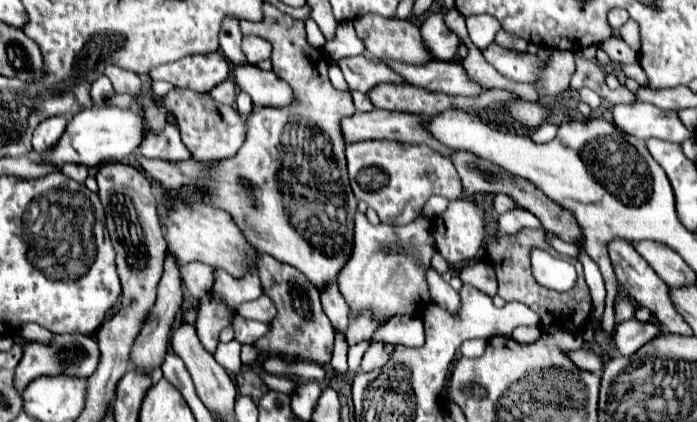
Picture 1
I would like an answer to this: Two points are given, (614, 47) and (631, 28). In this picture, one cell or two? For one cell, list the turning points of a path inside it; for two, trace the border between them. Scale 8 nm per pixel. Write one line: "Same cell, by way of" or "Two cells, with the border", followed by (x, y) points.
Two cells, with the border (617, 33), (633, 50), (635, 50), (635, 52), (639, 53)

